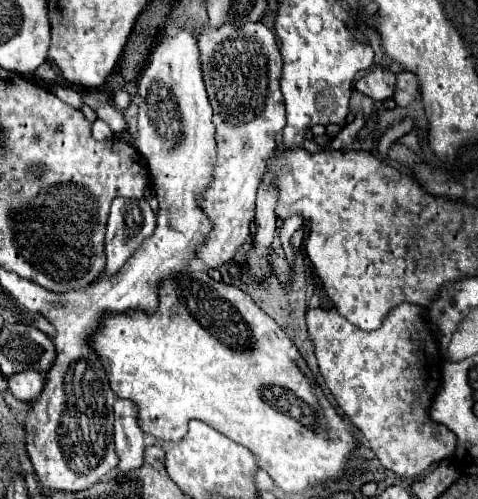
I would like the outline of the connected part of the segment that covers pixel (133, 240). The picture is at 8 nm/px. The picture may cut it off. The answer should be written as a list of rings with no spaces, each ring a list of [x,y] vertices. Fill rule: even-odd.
[[[116,197],[112,201],[112,209],[110,209],[110,219],[106,225],[106,269],[102,271],[104,277],[112,277],[116,275],[126,263],[128,259],[136,253],[136,249],[152,237],[156,229],[156,215],[150,209],[148,201],[144,199],[126,199],[126,197]]]

